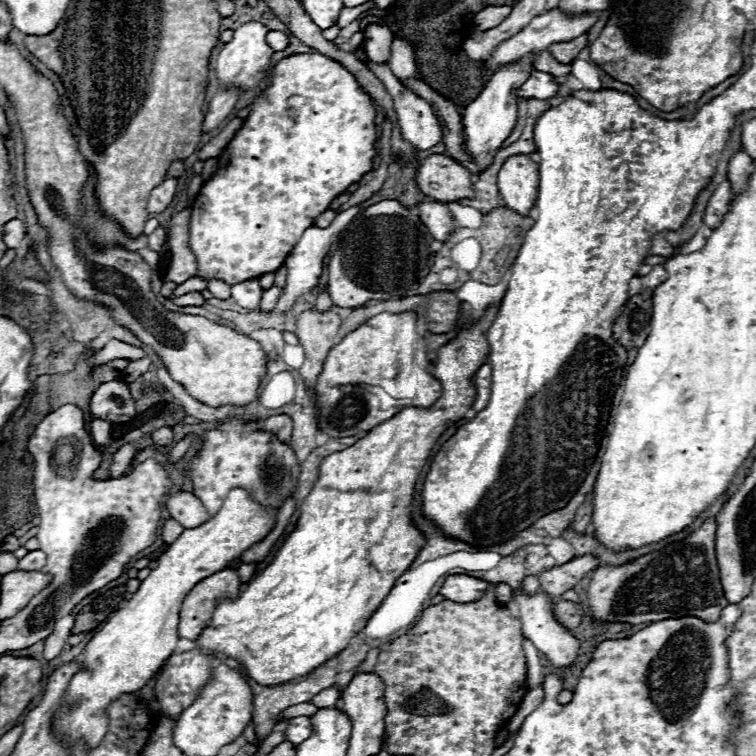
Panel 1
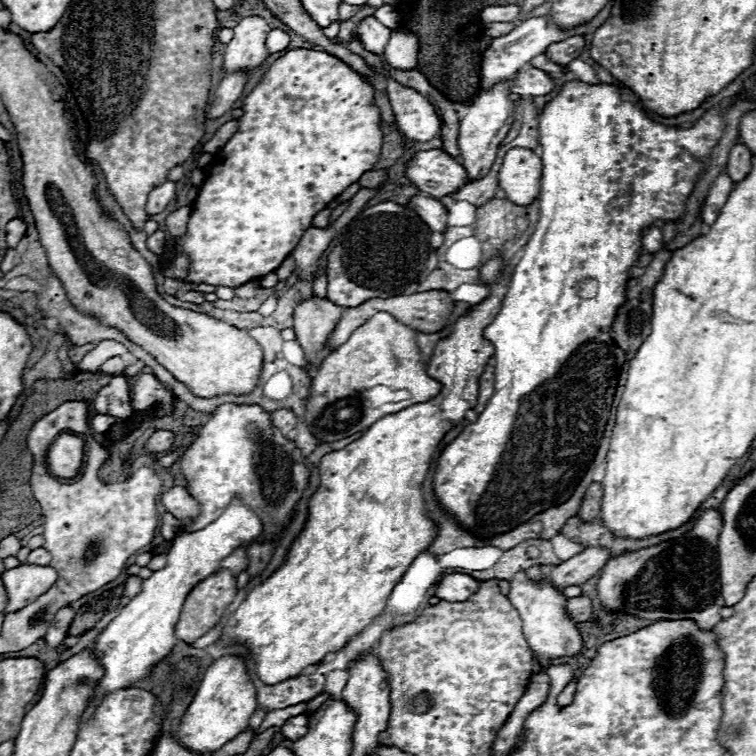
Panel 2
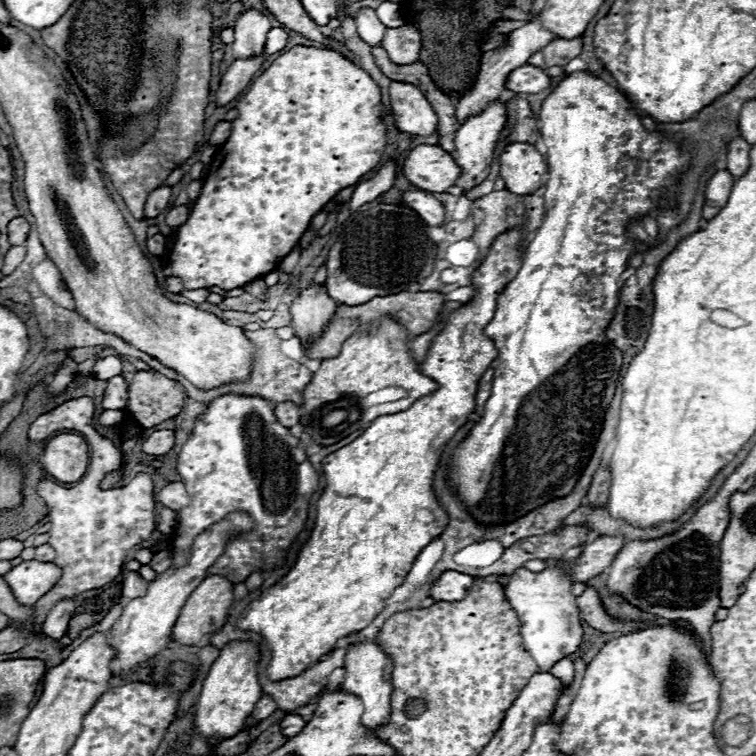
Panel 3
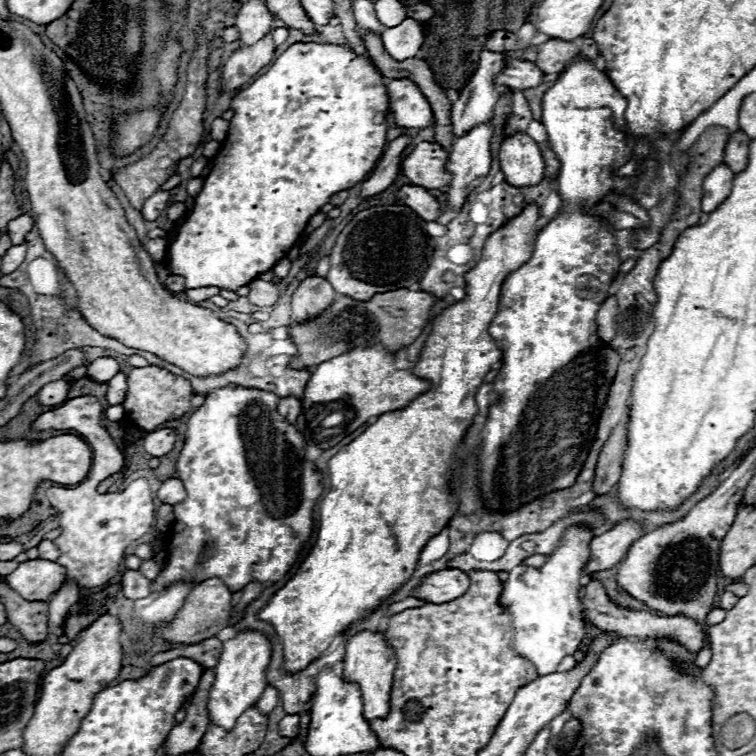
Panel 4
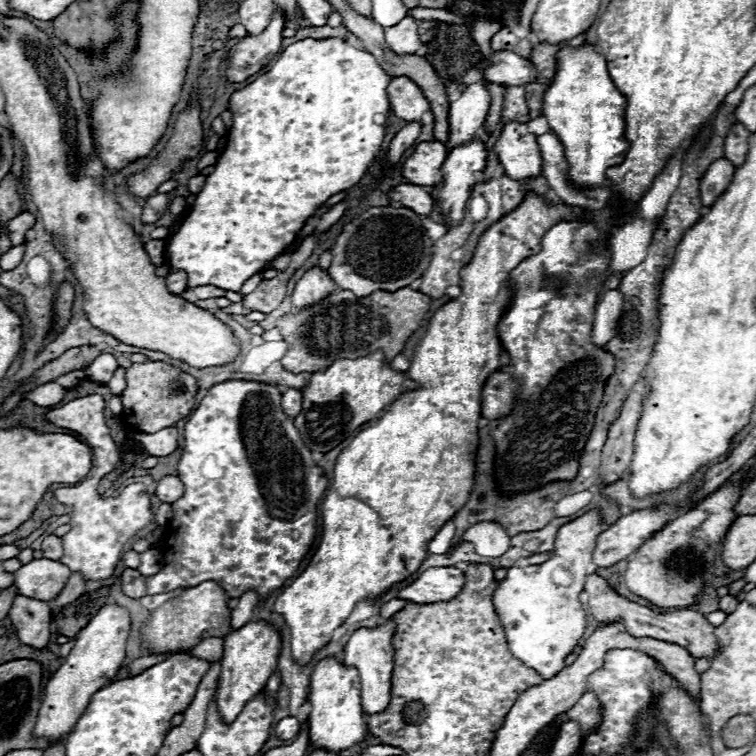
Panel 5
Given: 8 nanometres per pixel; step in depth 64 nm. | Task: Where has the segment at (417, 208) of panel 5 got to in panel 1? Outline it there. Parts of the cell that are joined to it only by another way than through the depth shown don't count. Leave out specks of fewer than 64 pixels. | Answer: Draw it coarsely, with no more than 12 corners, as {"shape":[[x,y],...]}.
{"shape":[[420,202],[424,226],[444,242],[454,230],[452,214],[442,202]]}

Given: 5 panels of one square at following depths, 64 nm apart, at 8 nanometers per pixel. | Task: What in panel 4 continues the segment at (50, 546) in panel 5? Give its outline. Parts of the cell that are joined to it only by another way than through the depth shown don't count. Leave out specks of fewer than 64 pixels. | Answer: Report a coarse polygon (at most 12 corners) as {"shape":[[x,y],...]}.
{"shape":[[52,540],[38,544],[40,558],[50,558],[56,562],[60,550]]}

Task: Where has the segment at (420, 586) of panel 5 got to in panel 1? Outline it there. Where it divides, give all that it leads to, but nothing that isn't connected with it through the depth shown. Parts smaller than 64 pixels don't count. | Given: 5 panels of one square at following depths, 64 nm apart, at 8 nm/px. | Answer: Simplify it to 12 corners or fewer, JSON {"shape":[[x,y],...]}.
{"shape":[[466,574],[444,580],[440,594],[452,602],[474,602],[486,582]]}

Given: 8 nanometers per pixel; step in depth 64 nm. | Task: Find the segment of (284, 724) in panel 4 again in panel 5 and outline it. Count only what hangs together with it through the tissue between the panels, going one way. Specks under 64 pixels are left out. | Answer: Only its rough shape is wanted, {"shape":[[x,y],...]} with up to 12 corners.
{"shape":[[294,716],[282,718],[274,734],[280,740],[296,738],[300,722]]}

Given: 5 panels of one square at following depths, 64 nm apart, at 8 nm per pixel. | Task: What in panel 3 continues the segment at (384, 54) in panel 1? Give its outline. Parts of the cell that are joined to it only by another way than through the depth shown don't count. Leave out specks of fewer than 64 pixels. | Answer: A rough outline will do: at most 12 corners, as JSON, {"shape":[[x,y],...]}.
{"shape":[[372,8],[356,16],[360,38],[376,46],[382,42],[386,26]]}

